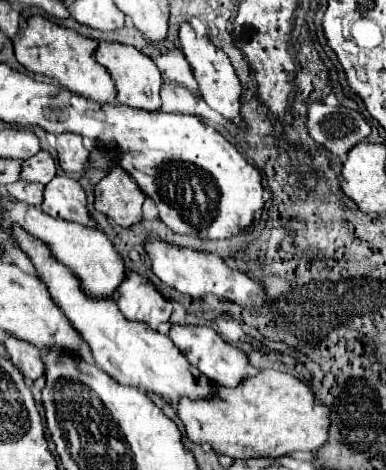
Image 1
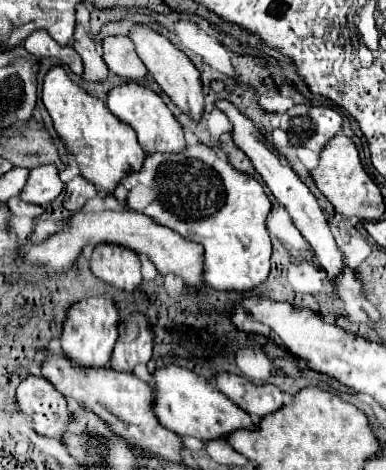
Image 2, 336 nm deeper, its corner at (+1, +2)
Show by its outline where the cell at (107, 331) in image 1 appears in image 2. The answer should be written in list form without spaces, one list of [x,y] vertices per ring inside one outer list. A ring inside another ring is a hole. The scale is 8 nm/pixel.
[[[171,364],[165,368],[157,368],[153,378],[157,384],[155,414],[167,430],[179,436],[199,438],[201,442],[225,438],[231,432],[241,430],[241,428],[257,430],[257,424],[251,420],[251,416],[243,412],[241,408],[237,408],[225,394],[215,390],[213,384],[209,384],[203,376],[197,376],[195,372],[187,368]]]

